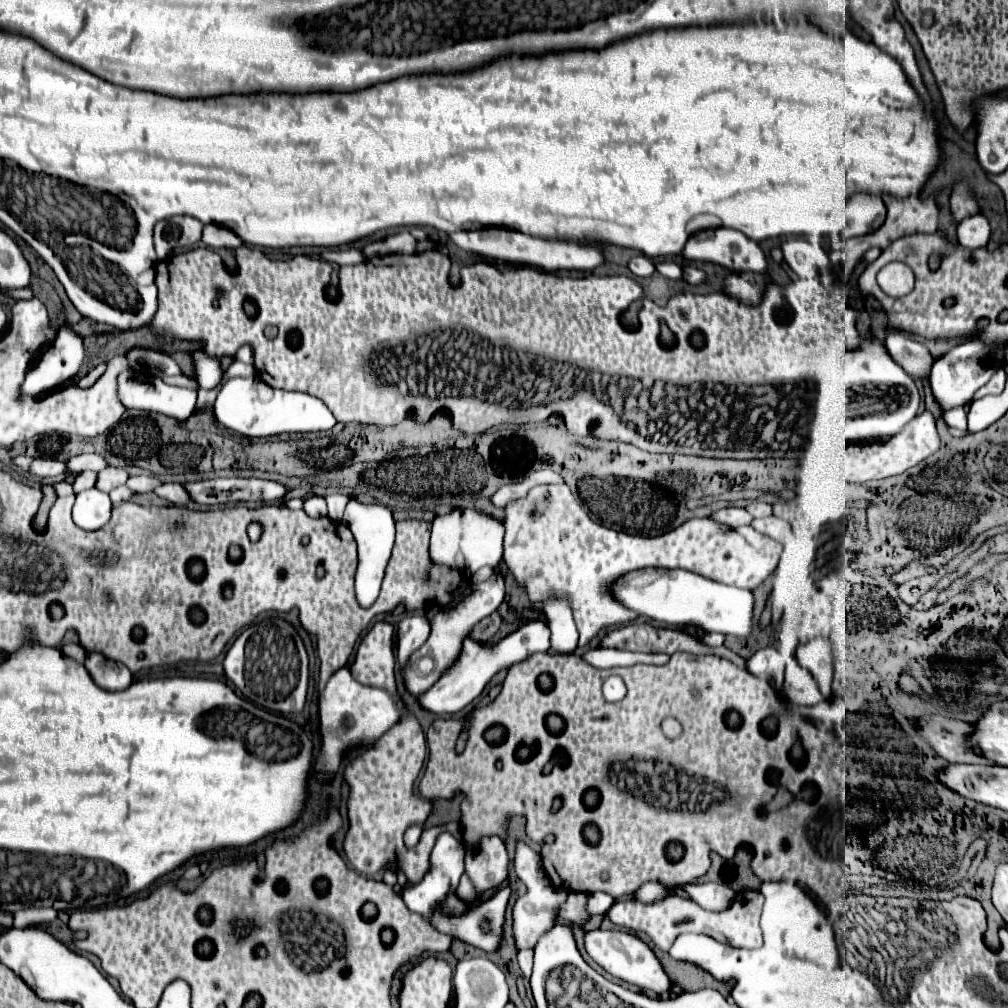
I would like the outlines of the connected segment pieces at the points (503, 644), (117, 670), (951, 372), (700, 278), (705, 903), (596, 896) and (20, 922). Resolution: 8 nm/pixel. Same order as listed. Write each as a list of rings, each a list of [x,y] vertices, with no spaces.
[[[532,620],[524,626],[520,626],[516,632],[508,634],[504,640],[500,640],[494,646],[478,644],[478,642],[466,638],[462,654],[456,660],[456,664],[446,674],[442,674],[442,678],[430,690],[420,694],[416,700],[422,710],[428,710],[432,714],[440,714],[440,716],[442,714],[456,714],[482,694],[482,690],[486,688],[486,684],[492,680],[492,676],[496,672],[510,668],[516,662],[526,660],[534,652],[548,652],[548,650],[550,650],[550,630],[542,620]]]
[[[88,652],[88,672],[92,680],[104,690],[126,690],[132,684],[132,672],[98,652]]]
[[[964,342],[952,350],[948,350],[944,356],[940,356],[930,372],[930,388],[932,388],[932,396],[938,402],[942,414],[952,410],[952,408],[964,408],[966,404],[970,404],[974,400],[974,392],[978,388],[982,388],[990,378],[984,378],[982,372],[986,368],[1000,368],[1004,366],[1004,356],[994,356],[994,352],[990,352],[990,348],[986,348],[986,344],[982,342]]]
[[[684,268],[684,280],[688,284],[694,284],[694,286],[704,284],[706,282],[706,272],[700,270],[700,268]]]
[[[706,882],[706,884],[688,884],[684,886],[684,890],[690,894],[690,898],[694,898],[702,908],[710,910],[710,912],[722,912],[726,910],[736,892],[724,884],[712,884],[712,882]]]
[[[592,892],[588,894],[586,904],[590,906],[590,918],[596,914],[606,914],[608,908],[612,906],[612,898],[606,892]]]
[[[24,908],[14,914],[14,928],[48,924],[56,920],[57,916],[58,912],[54,908]]]

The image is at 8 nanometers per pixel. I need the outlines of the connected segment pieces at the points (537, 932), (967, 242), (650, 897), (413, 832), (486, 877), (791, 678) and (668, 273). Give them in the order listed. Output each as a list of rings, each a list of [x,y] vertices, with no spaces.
[[[516,840],[516,854],[514,854],[514,870],[516,870],[516,876],[528,886],[528,892],[524,896],[520,896],[514,906],[512,906],[512,930],[514,930],[514,940],[516,940],[516,948],[518,948],[518,964],[520,964],[520,970],[524,974],[524,978],[530,976],[532,972],[532,962],[528,962],[528,958],[524,958],[524,952],[528,948],[532,948],[536,944],[536,940],[554,926],[554,920],[556,920],[556,908],[558,904],[562,904],[566,900],[566,892],[558,890],[552,886],[552,882],[548,880],[548,876],[544,874],[542,870],[542,860],[540,860],[540,854],[534,852],[528,844],[524,844],[522,840]]]
[[[982,214],[970,216],[968,220],[958,224],[958,240],[960,246],[964,246],[966,250],[978,250],[984,248],[990,240],[990,226],[988,220]]]
[[[650,880],[650,882],[644,882],[634,893],[634,898],[644,904],[652,904],[652,902],[664,900],[666,896],[670,896],[670,892],[672,892],[670,886],[656,882],[656,880]]]
[[[410,826],[410,828],[406,830],[406,834],[404,834],[404,844],[406,844],[406,848],[416,846],[418,840],[420,840],[420,834],[422,834],[422,826]]]
[[[484,836],[478,852],[466,852],[466,874],[474,886],[476,896],[500,886],[508,876],[508,854],[498,836]]]
[[[788,662],[786,674],[784,674],[784,690],[790,702],[798,706],[814,706],[822,700],[822,694],[818,692],[816,680],[806,672],[798,662]]]
[[[658,260],[656,270],[662,276],[670,278],[670,280],[680,280],[682,278],[682,266],[678,262],[674,262],[674,260]]]

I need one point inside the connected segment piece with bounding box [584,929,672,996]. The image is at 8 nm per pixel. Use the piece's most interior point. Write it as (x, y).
(625, 956)

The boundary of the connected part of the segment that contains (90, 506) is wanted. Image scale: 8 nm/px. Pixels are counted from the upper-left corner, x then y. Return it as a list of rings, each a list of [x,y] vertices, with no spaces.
[[[96,488],[84,490],[76,496],[74,504],[74,524],[84,530],[98,530],[110,520],[112,502],[106,492],[100,492]]]

